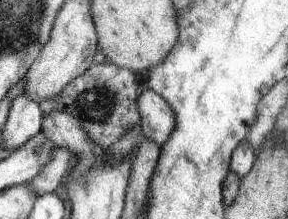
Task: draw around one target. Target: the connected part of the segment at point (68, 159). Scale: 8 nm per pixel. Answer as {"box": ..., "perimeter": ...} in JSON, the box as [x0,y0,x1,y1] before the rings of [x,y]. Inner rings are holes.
{"box":[28,147,72,197],"perimeter":[[[54,147],[52,159],[28,181],[28,185],[35,191],[36,197],[44,193],[54,192],[61,177],[71,168],[72,159],[70,151],[66,147]]]}

